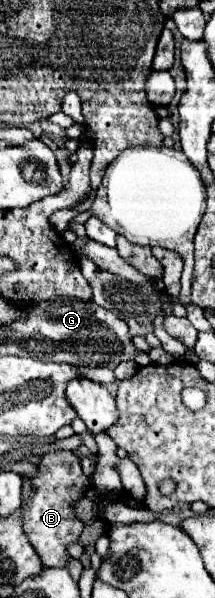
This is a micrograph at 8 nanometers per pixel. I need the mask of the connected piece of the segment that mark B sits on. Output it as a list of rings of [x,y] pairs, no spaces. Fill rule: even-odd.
[[[56,450],[42,456],[38,464],[38,478],[30,480],[34,494],[30,500],[24,500],[24,532],[30,538],[30,544],[40,552],[44,566],[64,568],[70,560],[68,546],[78,540],[84,524],[76,518],[72,504],[84,496],[84,490],[90,486],[90,480],[80,470],[80,460],[68,450]]]

